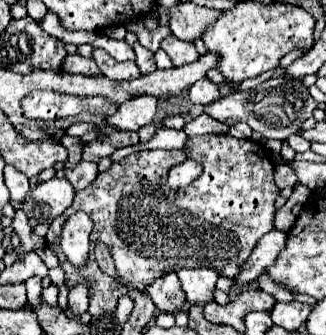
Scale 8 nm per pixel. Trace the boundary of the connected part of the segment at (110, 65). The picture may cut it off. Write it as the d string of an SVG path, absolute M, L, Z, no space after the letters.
M94 48L92 58L98 64L100 72L106 78L110 78L110 80L132 80L132 78L138 78L140 76L140 70L138 70L138 66L132 60L128 60L128 62L116 62L102 48Z

